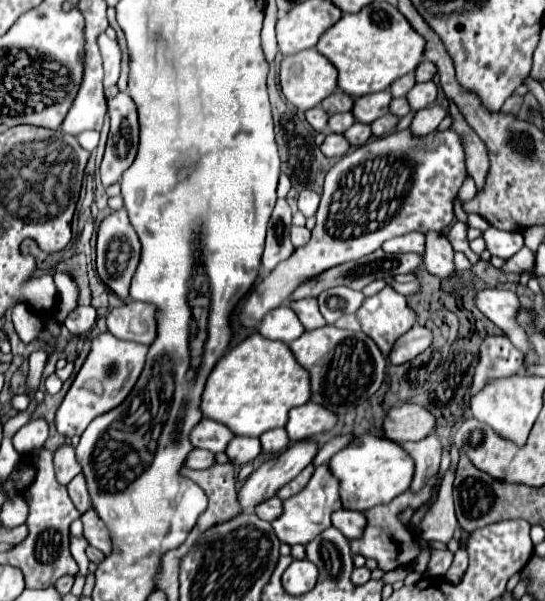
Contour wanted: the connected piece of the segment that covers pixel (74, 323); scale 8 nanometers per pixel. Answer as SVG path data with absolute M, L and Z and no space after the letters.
M78 305L74 311L70 311L70 315L64 319L64 325L68 327L70 333L80 335L92 329L96 321L96 309L94 307L82 307Z

